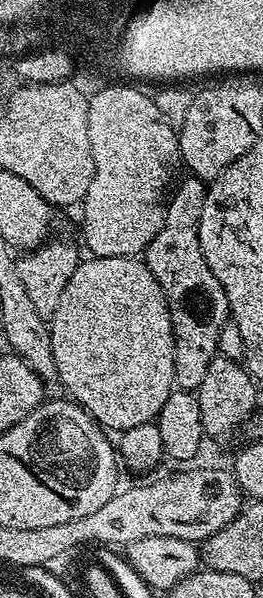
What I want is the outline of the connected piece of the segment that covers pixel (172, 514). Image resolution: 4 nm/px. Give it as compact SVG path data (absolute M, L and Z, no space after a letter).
M197 469L181 471L171 477L154 478L138 487L127 487L119 491L105 508L92 516L66 524L51 525L51 529L69 531L69 541L63 543L61 551L75 551L79 545L97 543L103 547L116 547L137 538L171 536L184 543L194 543L213 536L228 527L241 513L241 491L238 485L221 473L214 474L212 481L205 483Z

